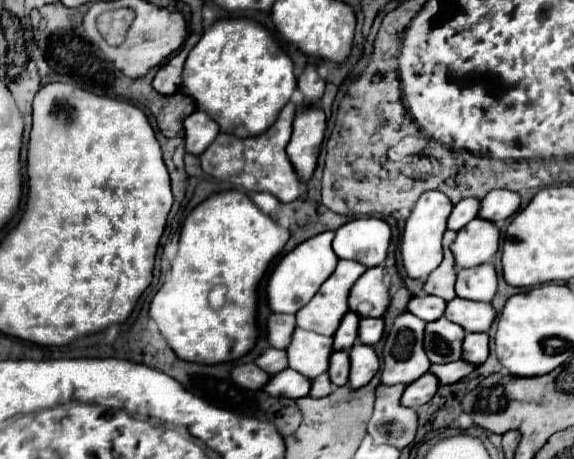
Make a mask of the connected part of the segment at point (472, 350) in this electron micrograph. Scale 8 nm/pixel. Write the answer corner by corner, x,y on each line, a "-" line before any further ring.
466,334
462,344
462,360
480,366
488,358
488,334

